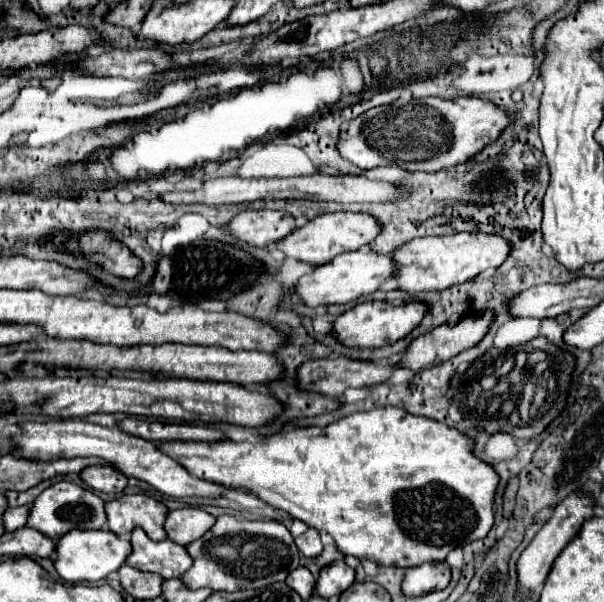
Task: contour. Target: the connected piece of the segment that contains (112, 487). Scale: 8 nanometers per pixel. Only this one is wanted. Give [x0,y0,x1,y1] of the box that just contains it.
[82,466,128,494]

